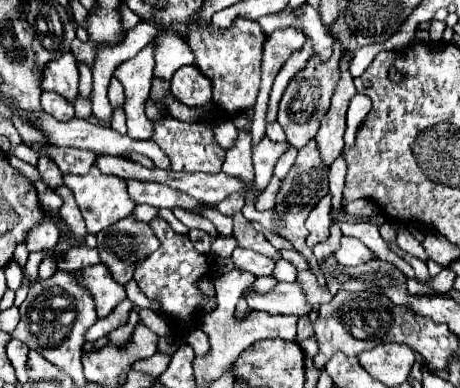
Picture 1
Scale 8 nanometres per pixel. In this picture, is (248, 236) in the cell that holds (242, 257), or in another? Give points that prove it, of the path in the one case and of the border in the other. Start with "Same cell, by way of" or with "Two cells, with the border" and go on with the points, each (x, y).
Two cells, with the border (239, 247), (248, 248), (254, 250), (255, 252), (264, 254), (265, 256), (268, 256), (269, 258), (271, 258), (271, 260), (274, 260), (276, 262)

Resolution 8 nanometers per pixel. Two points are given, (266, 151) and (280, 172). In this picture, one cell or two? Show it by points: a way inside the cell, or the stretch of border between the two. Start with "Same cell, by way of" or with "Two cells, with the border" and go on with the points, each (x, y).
Two cells, with the border (274, 175), (274, 167), (277, 163), (277, 160), (279, 160), (281, 156), (284, 156), (291, 148)

